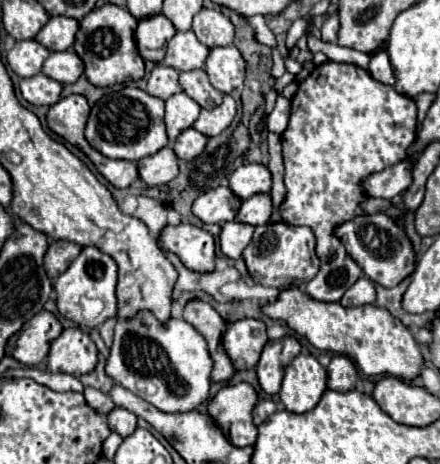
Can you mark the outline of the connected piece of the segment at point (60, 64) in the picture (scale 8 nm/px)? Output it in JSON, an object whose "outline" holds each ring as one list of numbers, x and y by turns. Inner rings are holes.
{"outline":[[60,51,60,53,52,53,44,67,42,73,48,75,54,81,60,83,76,83,80,75,84,75,84,61,74,53,74,51]]}

